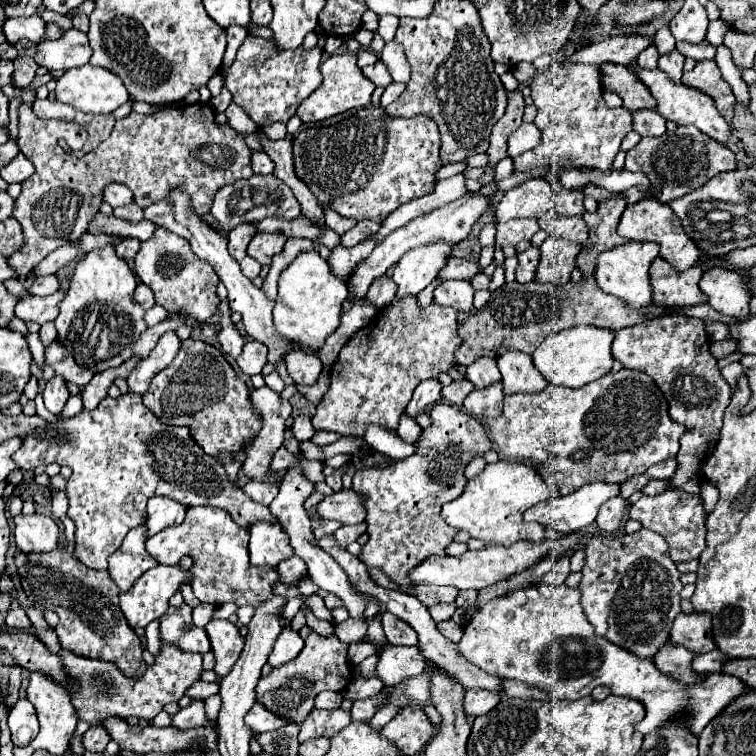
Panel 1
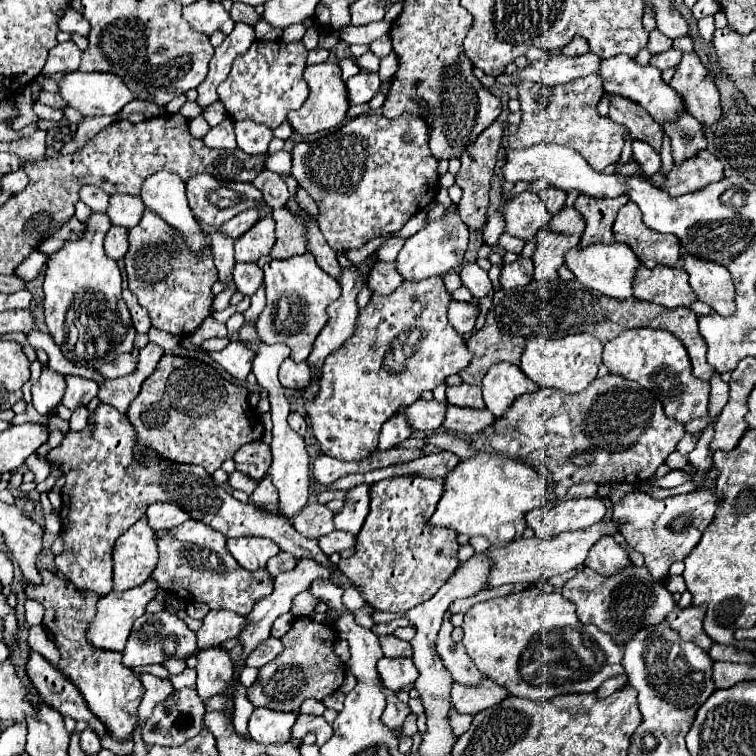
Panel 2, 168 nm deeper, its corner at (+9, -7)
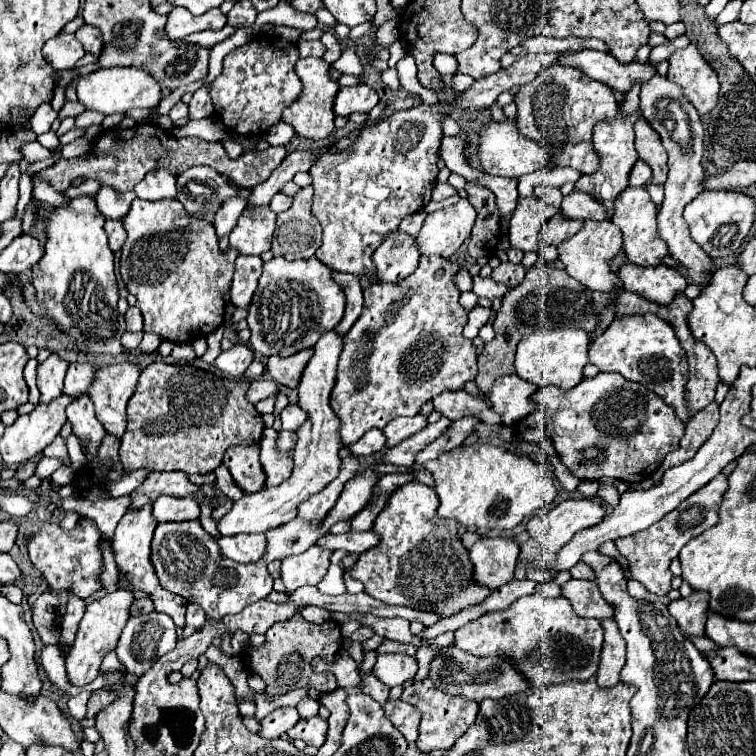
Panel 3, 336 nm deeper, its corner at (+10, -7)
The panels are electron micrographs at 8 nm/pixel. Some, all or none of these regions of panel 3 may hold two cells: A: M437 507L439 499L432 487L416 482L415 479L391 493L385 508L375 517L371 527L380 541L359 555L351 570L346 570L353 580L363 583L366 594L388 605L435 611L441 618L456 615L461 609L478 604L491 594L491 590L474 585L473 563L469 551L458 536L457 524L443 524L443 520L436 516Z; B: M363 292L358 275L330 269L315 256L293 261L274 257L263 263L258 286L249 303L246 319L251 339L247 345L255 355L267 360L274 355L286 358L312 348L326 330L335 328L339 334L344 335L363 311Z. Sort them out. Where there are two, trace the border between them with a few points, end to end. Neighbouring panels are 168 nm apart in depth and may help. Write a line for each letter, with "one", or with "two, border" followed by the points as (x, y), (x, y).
A: one
B: two, border (331, 269), (331, 276), (342, 289), (344, 295), (343, 315), (335, 327)

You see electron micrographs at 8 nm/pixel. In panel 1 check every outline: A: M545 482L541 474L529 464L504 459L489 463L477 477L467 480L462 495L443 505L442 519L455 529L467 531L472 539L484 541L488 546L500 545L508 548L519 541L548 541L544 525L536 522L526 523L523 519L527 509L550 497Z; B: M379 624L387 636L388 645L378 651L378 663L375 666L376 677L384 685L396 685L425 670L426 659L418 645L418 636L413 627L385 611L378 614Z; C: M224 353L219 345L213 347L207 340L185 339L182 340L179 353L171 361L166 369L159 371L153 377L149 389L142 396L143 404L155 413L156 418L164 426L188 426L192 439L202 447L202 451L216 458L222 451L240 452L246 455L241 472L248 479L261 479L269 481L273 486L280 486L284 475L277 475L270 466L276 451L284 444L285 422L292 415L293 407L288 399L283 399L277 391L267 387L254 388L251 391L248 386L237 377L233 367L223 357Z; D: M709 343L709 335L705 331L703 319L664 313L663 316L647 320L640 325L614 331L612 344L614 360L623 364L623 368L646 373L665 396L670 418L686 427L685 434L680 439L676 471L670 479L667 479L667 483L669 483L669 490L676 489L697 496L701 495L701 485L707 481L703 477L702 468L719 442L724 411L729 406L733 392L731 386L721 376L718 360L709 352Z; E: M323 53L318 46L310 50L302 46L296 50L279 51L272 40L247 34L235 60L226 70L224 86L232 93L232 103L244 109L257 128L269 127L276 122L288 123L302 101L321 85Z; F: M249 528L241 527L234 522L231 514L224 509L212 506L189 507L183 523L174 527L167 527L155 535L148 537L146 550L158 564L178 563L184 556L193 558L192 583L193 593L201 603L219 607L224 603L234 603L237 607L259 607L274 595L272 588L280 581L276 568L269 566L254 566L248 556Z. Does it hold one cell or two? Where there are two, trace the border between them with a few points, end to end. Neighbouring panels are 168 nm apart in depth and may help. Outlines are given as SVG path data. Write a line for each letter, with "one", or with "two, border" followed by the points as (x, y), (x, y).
A: one
B: two, border (388, 644), (402, 645), (416, 646)
C: two, border (251, 391), (249, 399), (252, 409), (260, 419), (260, 428), (242, 446), (242, 449)
D: one
E: one
F: one

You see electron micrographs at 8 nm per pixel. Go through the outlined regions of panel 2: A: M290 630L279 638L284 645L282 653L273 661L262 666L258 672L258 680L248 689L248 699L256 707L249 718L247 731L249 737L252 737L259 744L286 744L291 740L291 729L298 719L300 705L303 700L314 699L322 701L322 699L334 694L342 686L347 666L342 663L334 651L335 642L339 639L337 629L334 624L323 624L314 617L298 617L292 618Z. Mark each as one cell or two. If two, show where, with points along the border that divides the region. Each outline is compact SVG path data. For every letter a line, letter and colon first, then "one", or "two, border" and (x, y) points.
A: two, border (256, 707), (265, 706), (282, 711), (298, 711)

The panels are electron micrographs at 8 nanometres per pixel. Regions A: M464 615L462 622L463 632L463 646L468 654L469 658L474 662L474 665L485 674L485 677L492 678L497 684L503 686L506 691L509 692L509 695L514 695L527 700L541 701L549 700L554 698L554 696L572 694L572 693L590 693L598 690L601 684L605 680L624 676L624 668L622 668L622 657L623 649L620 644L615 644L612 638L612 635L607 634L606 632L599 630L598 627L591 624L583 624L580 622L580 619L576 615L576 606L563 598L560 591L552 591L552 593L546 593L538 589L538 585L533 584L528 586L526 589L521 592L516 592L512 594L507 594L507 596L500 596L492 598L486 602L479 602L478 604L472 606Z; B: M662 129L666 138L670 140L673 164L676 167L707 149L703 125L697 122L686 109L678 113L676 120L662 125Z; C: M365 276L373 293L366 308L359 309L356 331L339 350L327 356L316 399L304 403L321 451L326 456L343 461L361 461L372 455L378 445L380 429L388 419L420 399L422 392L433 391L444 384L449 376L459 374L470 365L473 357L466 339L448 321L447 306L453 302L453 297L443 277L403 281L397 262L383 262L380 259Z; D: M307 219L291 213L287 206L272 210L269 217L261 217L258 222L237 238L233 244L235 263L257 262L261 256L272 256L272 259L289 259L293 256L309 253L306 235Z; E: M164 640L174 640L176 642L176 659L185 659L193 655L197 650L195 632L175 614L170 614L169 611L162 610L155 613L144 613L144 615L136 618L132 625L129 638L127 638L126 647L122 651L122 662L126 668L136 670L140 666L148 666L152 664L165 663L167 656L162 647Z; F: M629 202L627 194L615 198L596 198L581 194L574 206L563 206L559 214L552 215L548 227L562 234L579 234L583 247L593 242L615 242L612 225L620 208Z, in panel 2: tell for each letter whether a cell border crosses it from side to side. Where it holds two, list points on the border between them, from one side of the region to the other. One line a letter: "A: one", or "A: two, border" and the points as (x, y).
A: one
B: one
C: two, border (403, 281), (390, 293), (385, 295), (377, 292), (373, 293)
D: two, border (270, 215), (274, 220), (275, 237), (269, 252), (270, 254)
E: one
F: two, border (574, 206), (585, 222), (585, 228), (581, 235)

